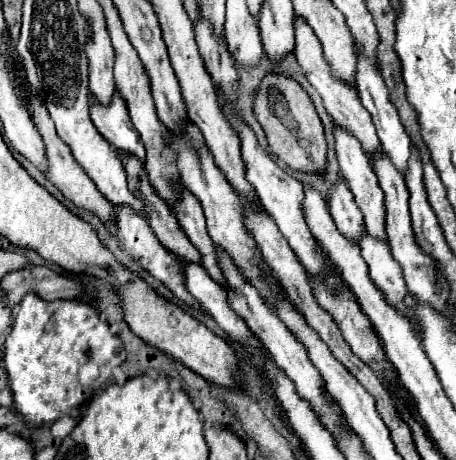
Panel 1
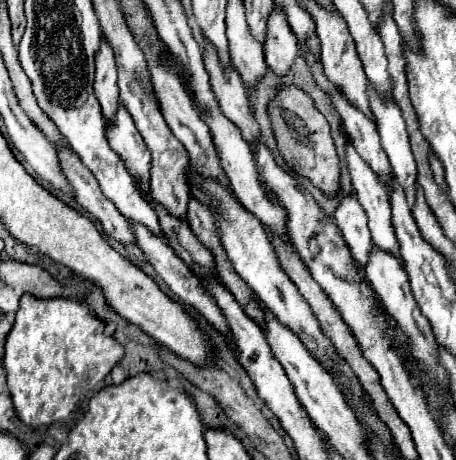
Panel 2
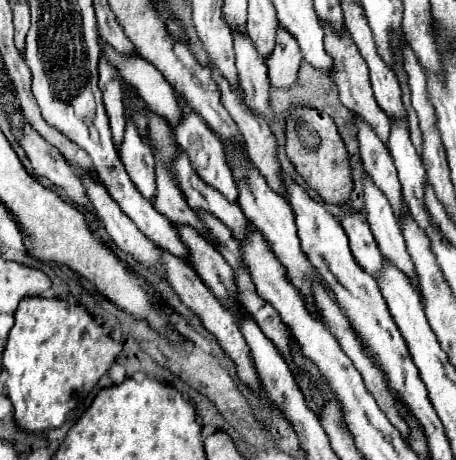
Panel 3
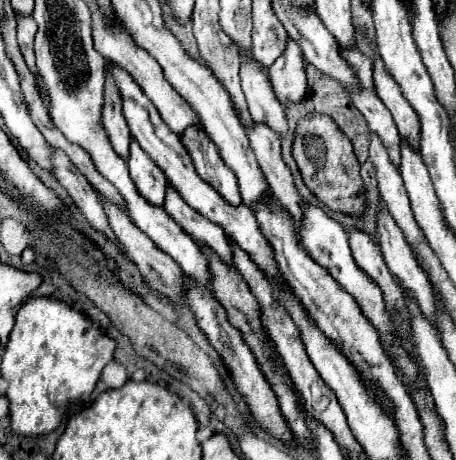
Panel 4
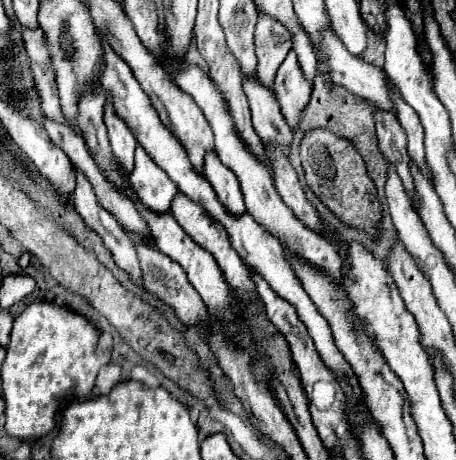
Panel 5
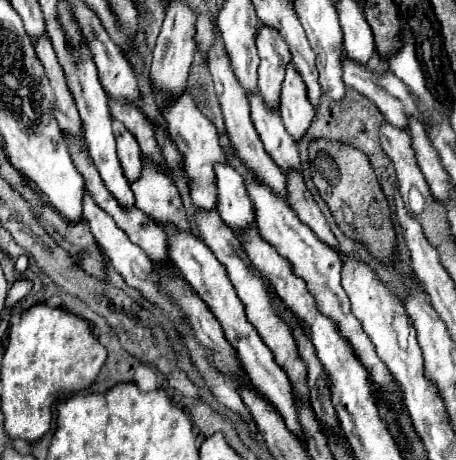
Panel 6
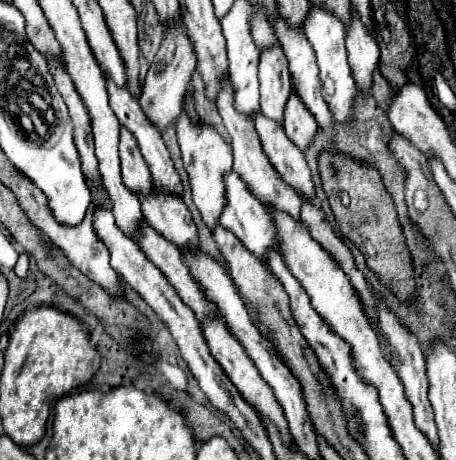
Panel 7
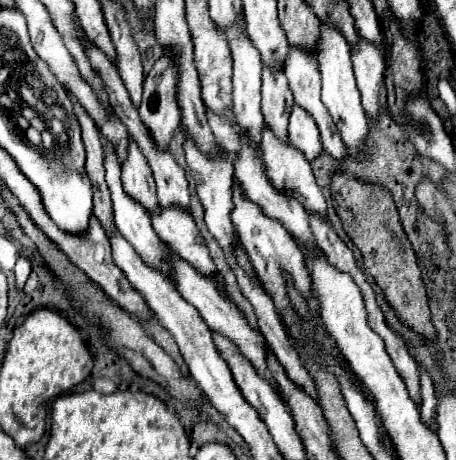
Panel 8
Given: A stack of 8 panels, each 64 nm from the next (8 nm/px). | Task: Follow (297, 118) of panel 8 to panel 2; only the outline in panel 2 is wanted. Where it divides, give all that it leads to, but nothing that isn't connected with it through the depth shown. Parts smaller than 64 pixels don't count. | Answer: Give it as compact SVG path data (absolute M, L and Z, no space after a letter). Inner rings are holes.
M278 4L272 6L270 16L266 20L264 54L266 54L266 64L278 76L284 76L290 70L294 58L298 56L298 38L290 28L284 10Z

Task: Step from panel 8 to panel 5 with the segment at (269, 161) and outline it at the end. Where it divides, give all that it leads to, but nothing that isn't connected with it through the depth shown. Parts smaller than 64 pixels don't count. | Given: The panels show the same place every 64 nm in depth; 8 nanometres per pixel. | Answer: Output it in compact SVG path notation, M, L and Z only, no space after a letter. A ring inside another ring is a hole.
M244 76L242 80L244 94L248 96L250 110L252 110L252 124L254 130L262 140L288 146L292 140L292 130L282 116L280 104L272 90L268 90L256 76Z

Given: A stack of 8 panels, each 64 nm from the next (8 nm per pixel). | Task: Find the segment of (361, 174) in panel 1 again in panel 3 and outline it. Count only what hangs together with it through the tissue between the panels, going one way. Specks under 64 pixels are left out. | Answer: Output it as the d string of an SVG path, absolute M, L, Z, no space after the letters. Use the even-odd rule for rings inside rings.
M366 170L362 176L362 192L364 192L364 206L366 206L370 230L374 232L374 238L382 256L392 260L392 264L396 264L416 286L416 276L412 276L412 262L408 260L404 238L400 236L400 226L396 224L398 218L396 214L392 214L392 206L388 198L372 182Z

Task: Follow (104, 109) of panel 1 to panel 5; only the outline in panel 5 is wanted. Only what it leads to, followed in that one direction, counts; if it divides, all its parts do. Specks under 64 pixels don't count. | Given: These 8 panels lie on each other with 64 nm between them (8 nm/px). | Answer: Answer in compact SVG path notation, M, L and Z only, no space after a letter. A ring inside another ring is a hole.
M136 146L134 170L130 174L130 184L134 186L142 204L154 212L168 212L172 196L178 194L176 184L166 176L162 168L158 168L152 158L146 156L144 148Z

